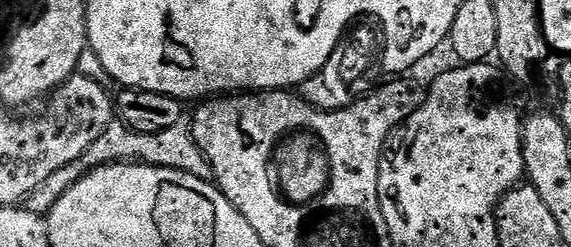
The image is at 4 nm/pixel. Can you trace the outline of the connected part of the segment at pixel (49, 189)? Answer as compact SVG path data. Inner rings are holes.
M181 120L175 123L175 127L167 127L167 131L158 133L140 133L130 129L124 123L114 123L103 131L99 138L90 149L83 154L79 161L63 167L43 183L31 194L27 202L27 207L33 213L42 215L48 214L53 205L68 191L72 185L85 176L87 171L96 169L101 165L110 163L140 163L142 165L158 165L168 169L178 169L184 173L195 175L204 181L213 181L213 168L211 163L205 157L204 151L200 149L193 138L193 126L188 120Z

